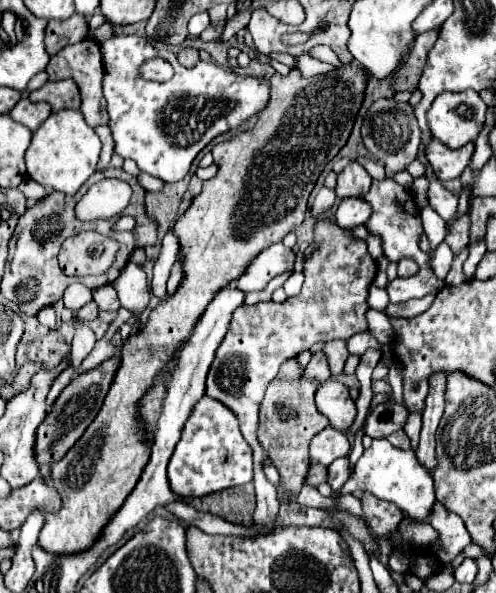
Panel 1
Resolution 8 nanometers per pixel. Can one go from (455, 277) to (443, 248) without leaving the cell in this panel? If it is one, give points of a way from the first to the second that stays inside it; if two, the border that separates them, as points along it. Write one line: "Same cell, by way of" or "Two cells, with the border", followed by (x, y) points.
Two cells, with the border (444, 281), (446, 275), (449, 273), (450, 267), (452, 266), (454, 255)

